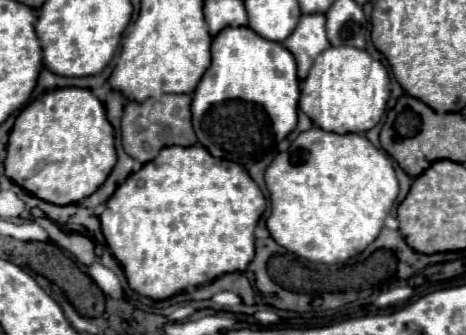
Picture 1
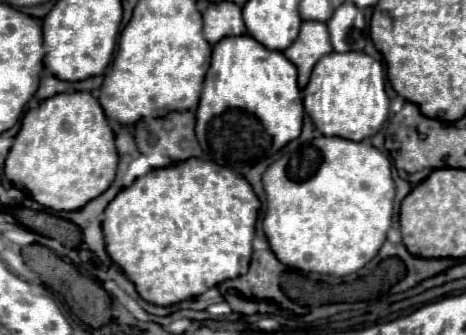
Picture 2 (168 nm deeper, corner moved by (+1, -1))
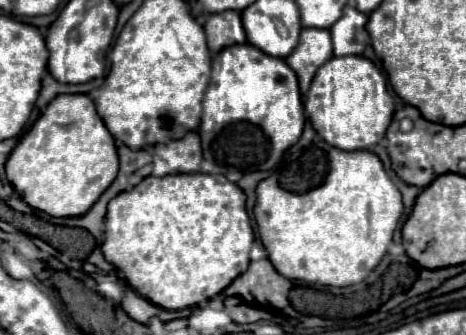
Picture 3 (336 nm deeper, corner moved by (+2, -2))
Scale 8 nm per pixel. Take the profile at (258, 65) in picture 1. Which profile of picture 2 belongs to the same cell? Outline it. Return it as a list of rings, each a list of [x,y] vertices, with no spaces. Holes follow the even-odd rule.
[[[249,35],[241,37],[225,37],[213,47],[211,67],[205,77],[203,93],[199,107],[195,111],[197,117],[197,141],[203,153],[215,161],[217,165],[255,165],[279,149],[283,149],[289,141],[301,135],[303,125],[303,99],[301,89],[297,85],[297,69],[283,55],[265,49],[259,41],[253,41]]]

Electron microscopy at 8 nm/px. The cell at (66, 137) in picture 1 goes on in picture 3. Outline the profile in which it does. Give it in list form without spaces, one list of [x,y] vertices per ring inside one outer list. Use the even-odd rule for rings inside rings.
[[[86,94],[56,96],[6,162],[8,182],[32,208],[50,216],[82,216],[118,174],[116,144]]]

